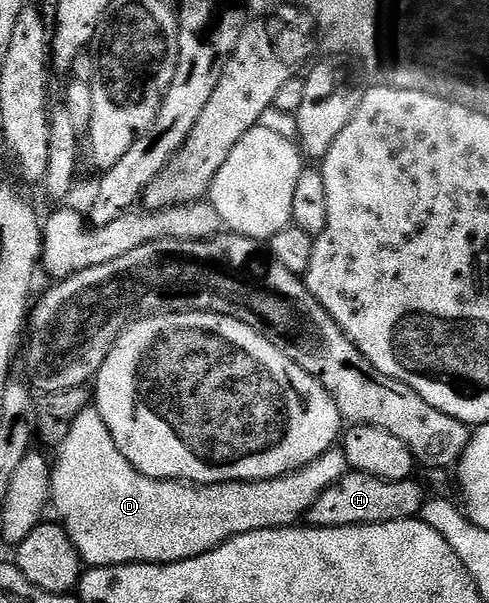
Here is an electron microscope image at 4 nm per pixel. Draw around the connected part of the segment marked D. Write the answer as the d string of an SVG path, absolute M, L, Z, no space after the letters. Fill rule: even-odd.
M94 407L86 408L79 415L72 425L72 431L68 433L68 438L58 447L57 453L58 459L57 457L55 458L51 472L52 503L62 517L60 521L63 529L72 539L73 545L78 548L79 553L82 554L83 562L90 567L101 567L104 565L171 565L177 561L204 555L208 551L220 547L225 541L231 541L236 535L244 535L252 531L260 531L261 529L288 529L297 526L305 518L307 511L316 503L316 499L320 499L320 495L324 495L324 491L328 491L330 487L335 485L348 472L346 452L341 447L335 447L324 451L324 455L320 455L312 463L300 467L295 473L285 473L283 477L273 477L267 481L229 481L223 485L192 485L185 481L154 480L136 471L128 463L128 459L120 453L114 440L110 438L110 432L106 430L103 417L98 414L97 408Z

